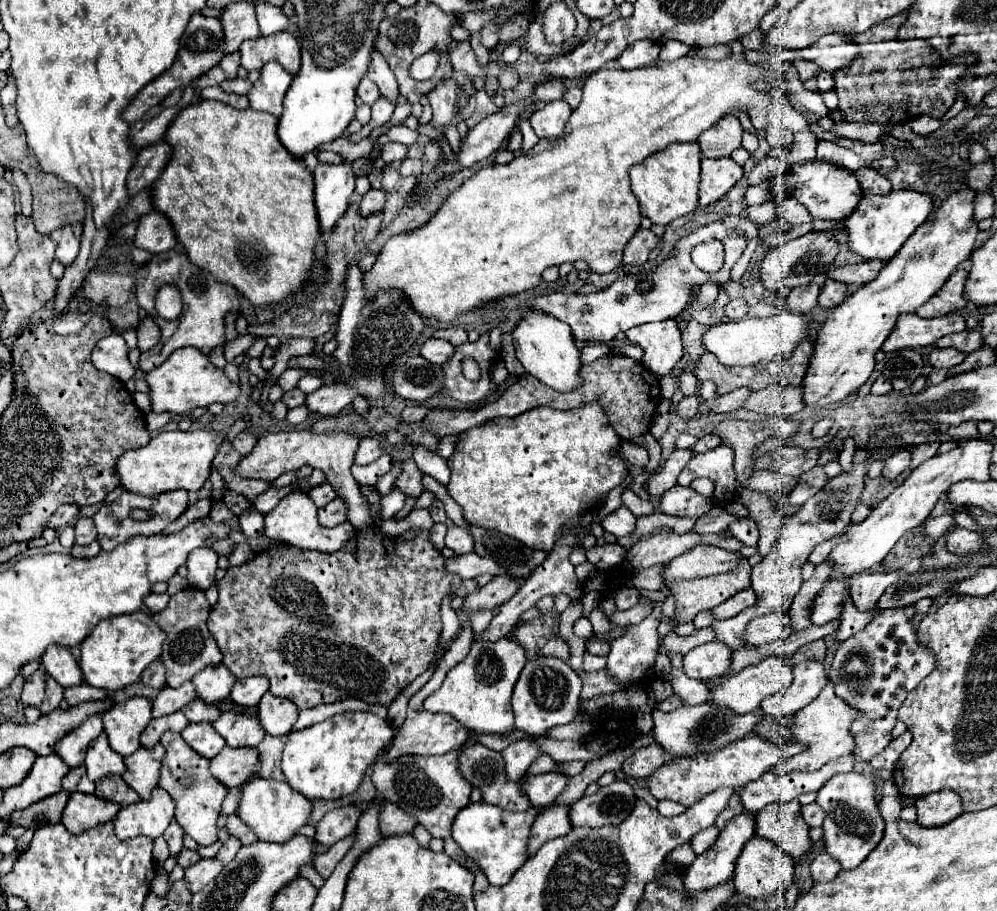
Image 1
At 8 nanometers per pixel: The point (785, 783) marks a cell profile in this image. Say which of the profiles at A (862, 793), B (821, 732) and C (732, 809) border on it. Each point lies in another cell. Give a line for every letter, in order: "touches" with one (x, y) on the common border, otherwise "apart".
A: touches (833, 775)
B: touches (810, 770)
C: touches (741, 802)

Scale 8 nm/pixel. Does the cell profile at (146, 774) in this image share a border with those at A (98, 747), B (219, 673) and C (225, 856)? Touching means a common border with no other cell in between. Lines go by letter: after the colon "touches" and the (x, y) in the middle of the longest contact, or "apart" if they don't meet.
A: touches (124, 766)
B: apart
C: apart

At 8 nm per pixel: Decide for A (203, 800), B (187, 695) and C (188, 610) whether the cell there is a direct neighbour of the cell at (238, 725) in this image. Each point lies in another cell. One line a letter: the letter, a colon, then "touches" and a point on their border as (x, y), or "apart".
A: apart
B: apart
C: apart

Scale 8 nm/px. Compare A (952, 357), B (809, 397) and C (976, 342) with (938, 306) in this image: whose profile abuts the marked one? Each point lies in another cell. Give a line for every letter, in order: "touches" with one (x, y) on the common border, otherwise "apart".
A: apart
B: touches (936, 290)
C: apart

